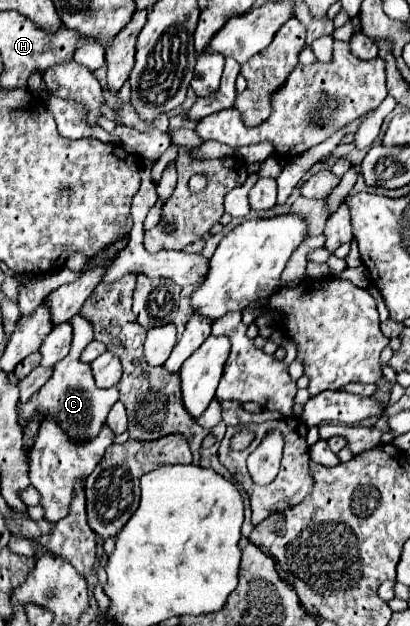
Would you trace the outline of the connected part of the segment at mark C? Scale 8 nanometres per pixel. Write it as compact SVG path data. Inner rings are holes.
M76 313L70 319L70 325L74 329L72 349L54 367L54 373L48 379L48 383L38 393L34 393L30 397L30 403L20 405L20 425L24 425L28 419L32 419L36 409L42 409L44 415L54 415L58 419L58 423L62 427L66 427L66 433L70 433L70 437L90 439L90 437L94 437L94 433L98 433L100 425L106 421L106 415L108 415L110 407L118 401L118 389L116 387L98 389L94 385L94 377L92 377L90 365L80 359L80 355L86 349L86 345L94 339L94 325L86 317L82 317L80 313Z

